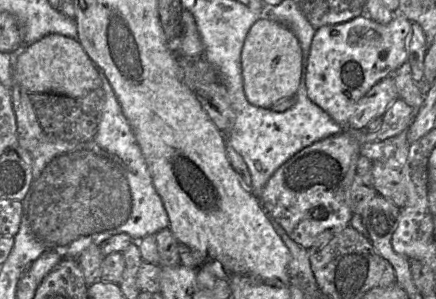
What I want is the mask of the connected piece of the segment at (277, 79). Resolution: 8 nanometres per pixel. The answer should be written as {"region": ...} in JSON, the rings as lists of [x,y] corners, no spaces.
{"region":[[[261,17],[250,28],[242,48],[243,88],[247,100],[254,106],[271,109],[281,99],[292,97],[300,85],[302,49],[294,33],[271,17]]]}

